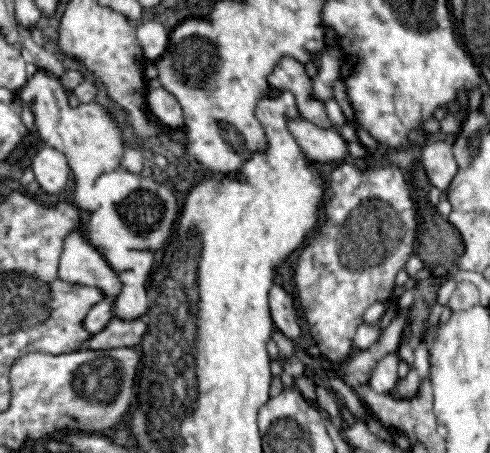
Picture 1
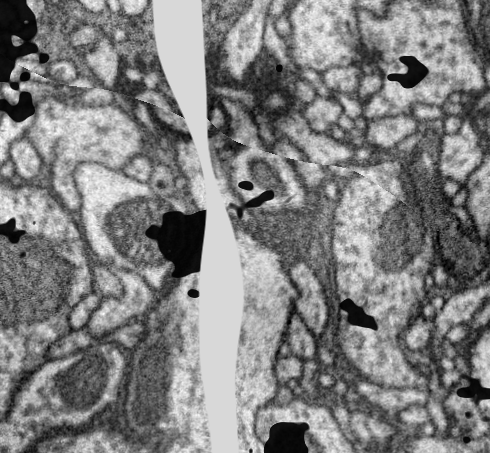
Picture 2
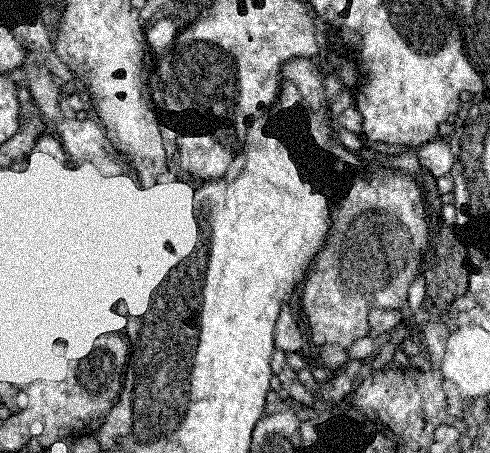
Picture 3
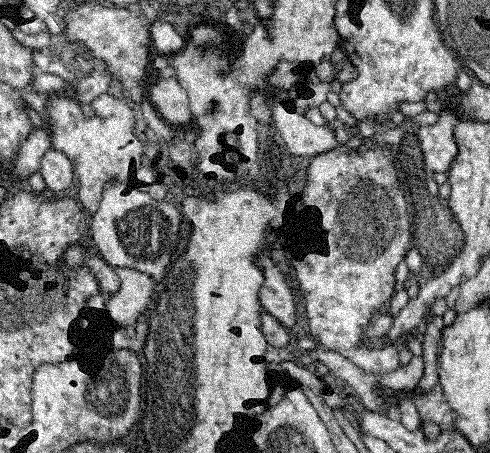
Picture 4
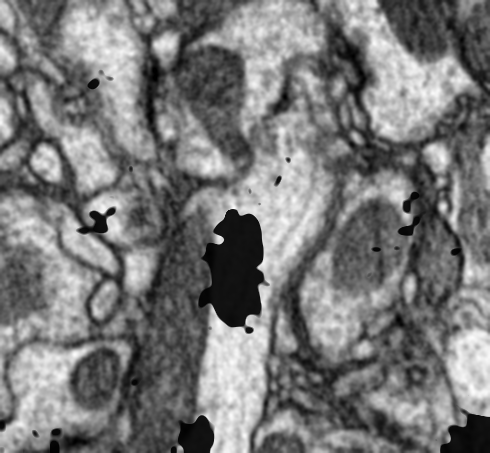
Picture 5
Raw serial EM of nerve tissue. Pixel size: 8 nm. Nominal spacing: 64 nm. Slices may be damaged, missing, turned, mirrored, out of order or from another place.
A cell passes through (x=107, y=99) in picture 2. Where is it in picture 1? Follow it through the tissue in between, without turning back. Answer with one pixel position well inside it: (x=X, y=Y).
(x=87, y=92)

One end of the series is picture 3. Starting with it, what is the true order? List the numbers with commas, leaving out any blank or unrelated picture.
3, 5, 1, 4, 2

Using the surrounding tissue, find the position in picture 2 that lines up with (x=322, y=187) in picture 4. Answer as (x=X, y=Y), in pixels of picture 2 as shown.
(x=361, y=208)

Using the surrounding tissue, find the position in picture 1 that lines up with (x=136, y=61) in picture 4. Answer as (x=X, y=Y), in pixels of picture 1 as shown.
(x=130, y=68)

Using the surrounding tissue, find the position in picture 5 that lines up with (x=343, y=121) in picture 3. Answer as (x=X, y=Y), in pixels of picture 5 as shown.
(x=350, y=119)

